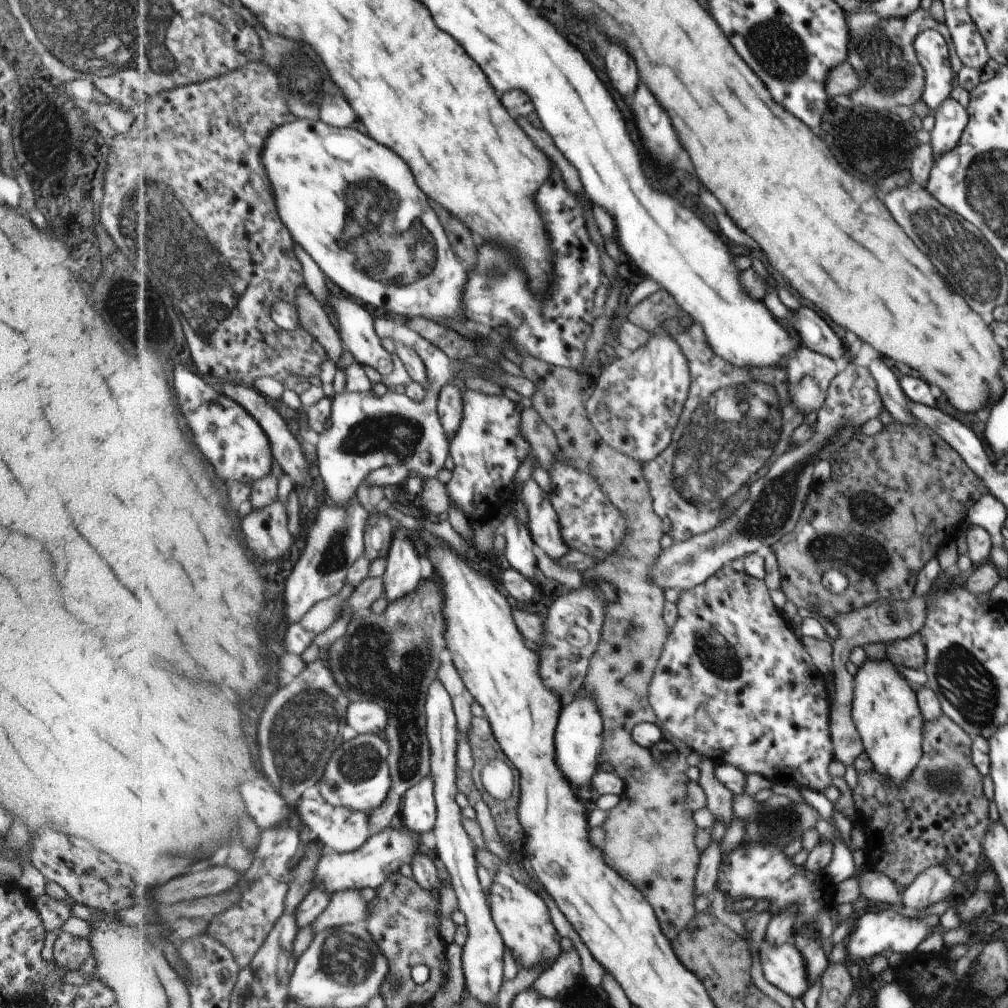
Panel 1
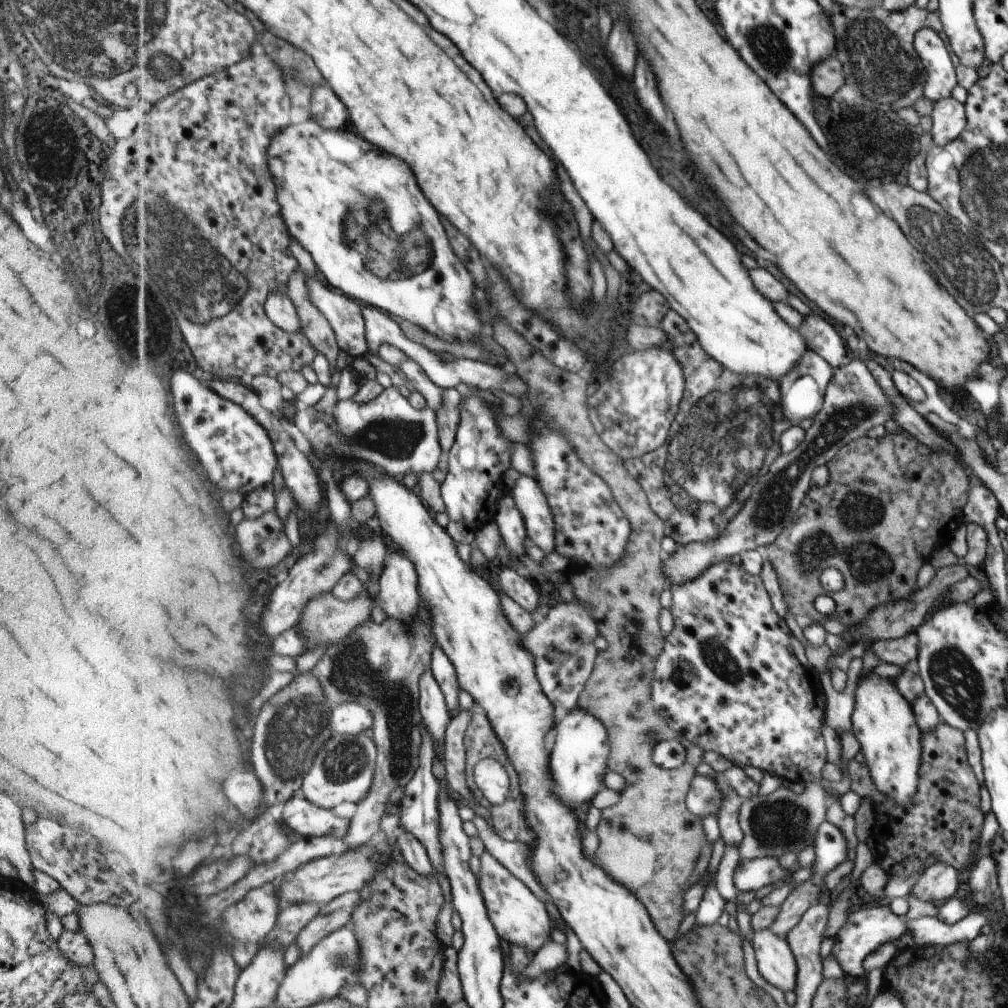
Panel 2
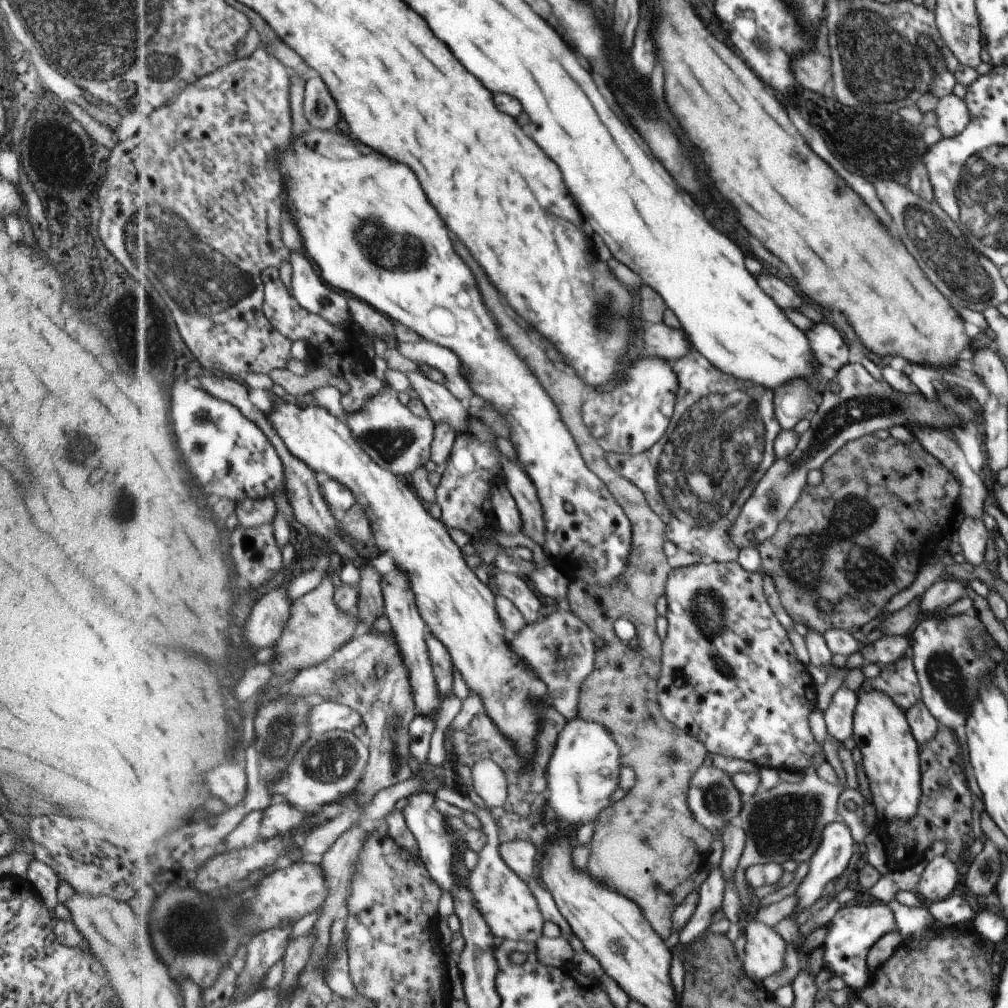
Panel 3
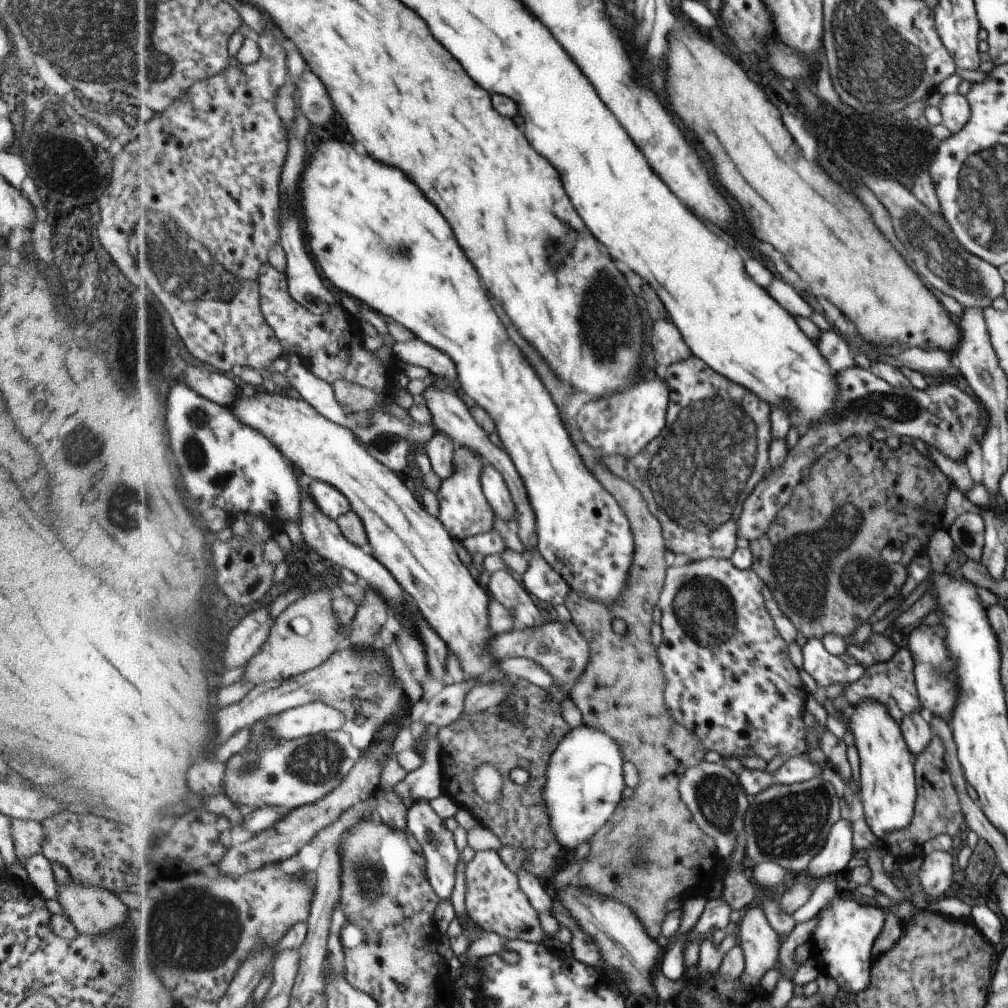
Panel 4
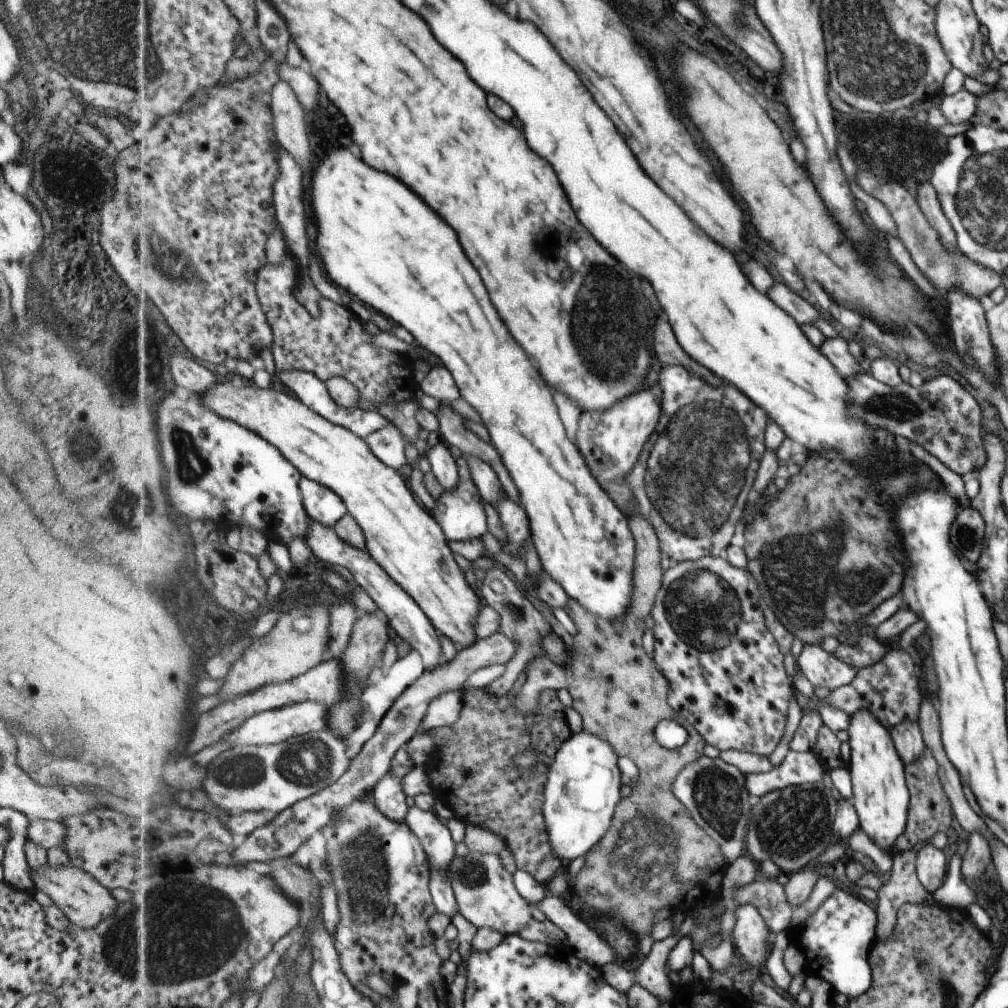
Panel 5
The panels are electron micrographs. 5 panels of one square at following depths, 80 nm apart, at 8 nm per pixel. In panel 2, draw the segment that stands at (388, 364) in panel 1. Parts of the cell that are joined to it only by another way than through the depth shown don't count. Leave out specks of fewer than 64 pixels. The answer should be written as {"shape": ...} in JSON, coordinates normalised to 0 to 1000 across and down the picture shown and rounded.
{"shape":[[[304,276],[306,280],[306,285],[308,288],[309,297],[308,300],[316,308],[322,312],[326,316],[328,323],[332,326],[334,332],[334,342],[336,342],[340,348],[343,348],[346,352],[351,355],[356,354],[363,357],[368,361],[372,368],[381,370],[387,375],[390,383],[401,382],[404,375],[401,373],[399,367],[393,363],[388,362],[386,359],[382,359],[380,355],[376,355],[373,351],[372,346],[367,346],[367,339],[365,338],[365,329],[363,324],[363,315],[360,310],[360,302],[342,292],[332,292],[330,288],[326,288],[320,280],[316,280],[314,276]]]}

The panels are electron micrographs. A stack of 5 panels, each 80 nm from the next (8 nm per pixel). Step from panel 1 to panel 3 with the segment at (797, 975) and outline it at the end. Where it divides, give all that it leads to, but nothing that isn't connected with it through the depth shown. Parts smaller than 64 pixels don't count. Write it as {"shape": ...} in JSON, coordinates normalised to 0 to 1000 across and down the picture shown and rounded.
{"shape":[[[746,907],[737,924],[739,928],[738,967],[747,972],[759,972],[779,962],[781,934],[759,915],[751,914]]]}

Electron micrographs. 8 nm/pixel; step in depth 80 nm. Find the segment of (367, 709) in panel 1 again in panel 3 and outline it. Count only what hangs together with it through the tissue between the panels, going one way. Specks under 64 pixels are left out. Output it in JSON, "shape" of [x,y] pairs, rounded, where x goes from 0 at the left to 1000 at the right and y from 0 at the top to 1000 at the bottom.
{"shape":[[[330,695],[312,700],[306,717],[310,728],[314,729],[328,725],[348,726],[356,718],[360,718],[360,710],[356,708],[355,704]]]}

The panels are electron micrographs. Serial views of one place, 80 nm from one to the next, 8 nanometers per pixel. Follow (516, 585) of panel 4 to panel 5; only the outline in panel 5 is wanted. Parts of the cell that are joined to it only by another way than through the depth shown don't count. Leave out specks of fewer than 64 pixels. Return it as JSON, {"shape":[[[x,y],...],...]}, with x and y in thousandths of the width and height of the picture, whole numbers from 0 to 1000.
{"shape":[[[490,562],[490,564],[483,566],[474,585],[482,599],[487,600],[497,608],[498,625],[496,627],[501,628],[507,635],[514,637],[514,647],[501,659],[503,661],[501,669],[480,682],[480,685],[484,686],[485,689],[498,693],[509,687],[514,671],[517,671],[517,668],[522,665],[525,656],[531,652],[541,650],[536,641],[536,635],[549,626],[551,622],[543,618],[539,613],[539,609],[529,601],[529,597],[527,597],[520,583],[513,579],[510,572],[498,563]]]}

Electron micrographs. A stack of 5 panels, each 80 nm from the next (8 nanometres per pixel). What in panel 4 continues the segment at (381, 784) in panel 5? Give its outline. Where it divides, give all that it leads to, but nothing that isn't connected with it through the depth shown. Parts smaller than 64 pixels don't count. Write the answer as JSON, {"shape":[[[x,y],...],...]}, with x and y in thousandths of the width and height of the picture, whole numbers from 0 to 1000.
{"shape":[[[378,781],[374,785],[375,801],[373,802],[379,814],[390,824],[404,824],[405,802],[399,792],[389,785],[390,781]]]}

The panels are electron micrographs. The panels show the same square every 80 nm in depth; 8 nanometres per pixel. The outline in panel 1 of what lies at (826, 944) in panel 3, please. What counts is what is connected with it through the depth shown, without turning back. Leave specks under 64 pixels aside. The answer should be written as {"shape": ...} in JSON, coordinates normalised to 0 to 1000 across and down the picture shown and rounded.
{"shape":[[[883,900],[881,903],[861,905],[853,909],[846,916],[845,922],[839,930],[838,948],[842,947],[847,955],[858,955],[870,945],[896,945],[908,943],[914,933],[920,931],[931,919],[932,910],[928,907],[910,908],[905,912],[894,909],[890,903]]]}

